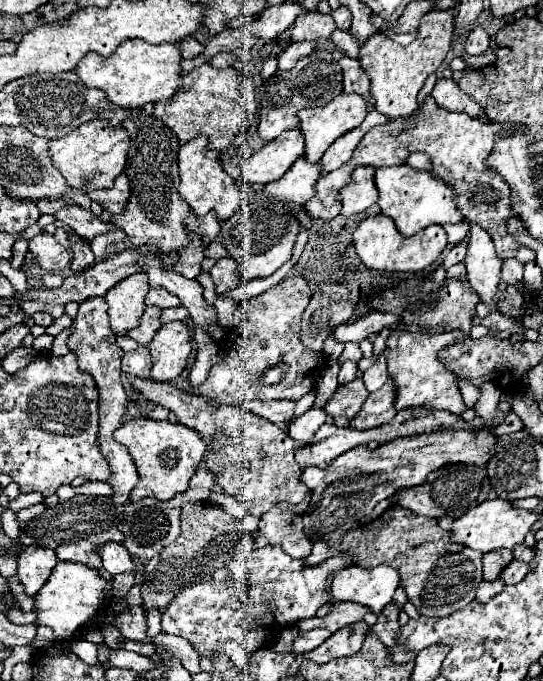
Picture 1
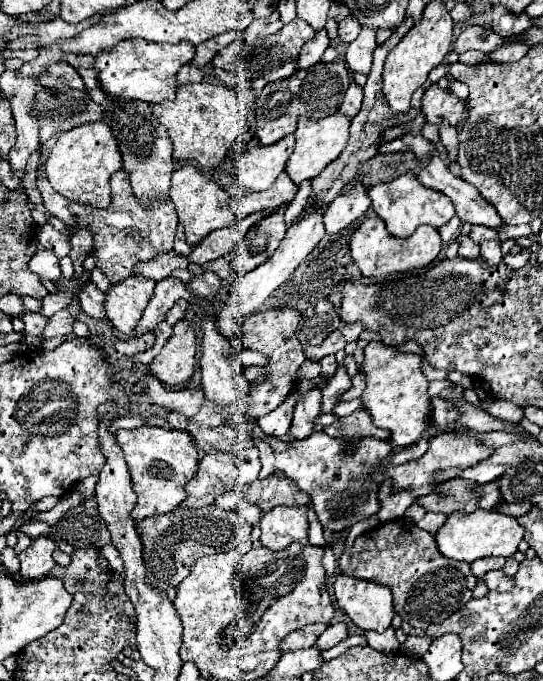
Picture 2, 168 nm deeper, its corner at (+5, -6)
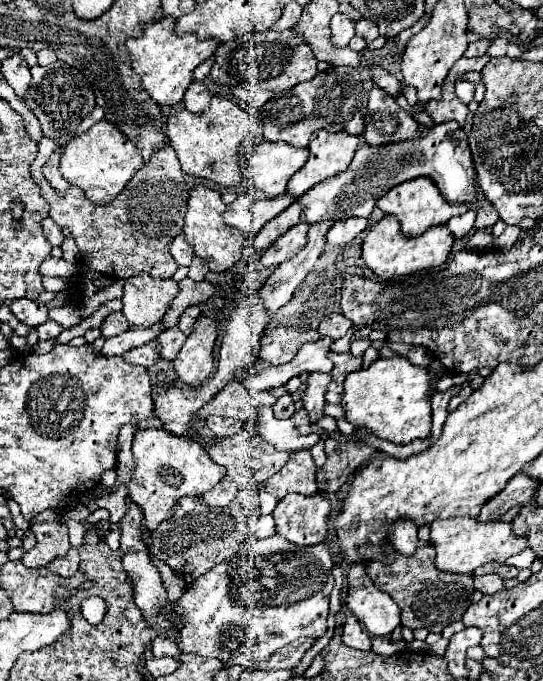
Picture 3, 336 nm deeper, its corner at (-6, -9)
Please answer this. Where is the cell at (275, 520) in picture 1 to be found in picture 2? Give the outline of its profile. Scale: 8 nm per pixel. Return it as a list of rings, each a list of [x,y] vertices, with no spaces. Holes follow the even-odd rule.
[[[274,506],[260,518],[260,542],[270,550],[284,550],[290,544],[308,544],[306,506]]]

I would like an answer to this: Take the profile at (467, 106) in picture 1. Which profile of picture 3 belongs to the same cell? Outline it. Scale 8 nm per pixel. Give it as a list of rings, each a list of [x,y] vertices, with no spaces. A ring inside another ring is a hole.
[[[449,81],[449,85],[443,85],[443,97],[439,101],[429,101],[425,105],[425,111],[435,123],[445,123],[445,121],[459,121],[459,125],[465,125],[465,117],[469,113],[467,105],[455,95],[453,89],[455,81]]]

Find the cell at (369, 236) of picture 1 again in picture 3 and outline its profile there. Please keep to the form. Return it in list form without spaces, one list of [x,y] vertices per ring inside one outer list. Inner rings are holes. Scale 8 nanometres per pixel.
[[[385,215],[381,221],[377,221],[371,231],[367,233],[365,241],[363,241],[363,261],[365,265],[381,279],[391,279],[397,275],[411,275],[415,271],[421,269],[431,269],[437,265],[443,265],[451,253],[451,245],[453,245],[455,237],[449,231],[447,225],[443,227],[431,227],[431,231],[419,235],[419,239],[407,239],[407,235],[403,235],[399,221],[391,215]]]

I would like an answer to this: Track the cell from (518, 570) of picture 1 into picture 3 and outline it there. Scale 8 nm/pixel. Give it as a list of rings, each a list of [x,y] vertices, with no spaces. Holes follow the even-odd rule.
[[[483,575],[483,577],[475,577],[473,579],[473,589],[481,591],[483,595],[487,593],[497,593],[503,589],[503,579],[499,575]]]

